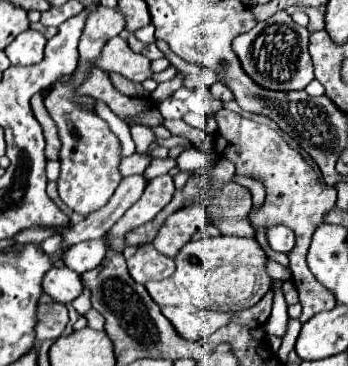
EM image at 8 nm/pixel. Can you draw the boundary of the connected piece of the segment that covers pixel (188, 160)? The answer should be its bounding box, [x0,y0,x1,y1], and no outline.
[176,149,207,173]

